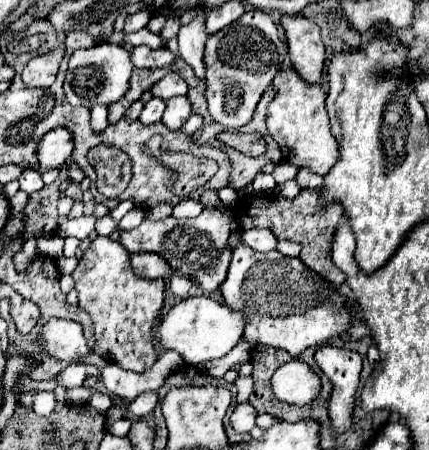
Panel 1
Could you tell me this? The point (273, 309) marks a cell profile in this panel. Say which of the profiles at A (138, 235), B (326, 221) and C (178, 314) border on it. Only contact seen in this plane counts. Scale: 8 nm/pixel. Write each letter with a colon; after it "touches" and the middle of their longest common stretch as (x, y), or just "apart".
A: touches (228, 269)
B: touches (317, 273)
C: touches (241, 314)

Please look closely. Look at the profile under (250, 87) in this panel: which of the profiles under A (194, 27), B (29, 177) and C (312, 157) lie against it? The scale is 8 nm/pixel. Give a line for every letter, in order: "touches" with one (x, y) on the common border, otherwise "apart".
A: touches (203, 57)
B: apart
C: touches (276, 74)

